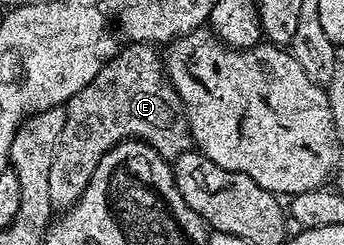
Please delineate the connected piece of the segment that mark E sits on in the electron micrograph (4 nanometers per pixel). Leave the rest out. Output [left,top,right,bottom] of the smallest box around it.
[49,43,193,211]

